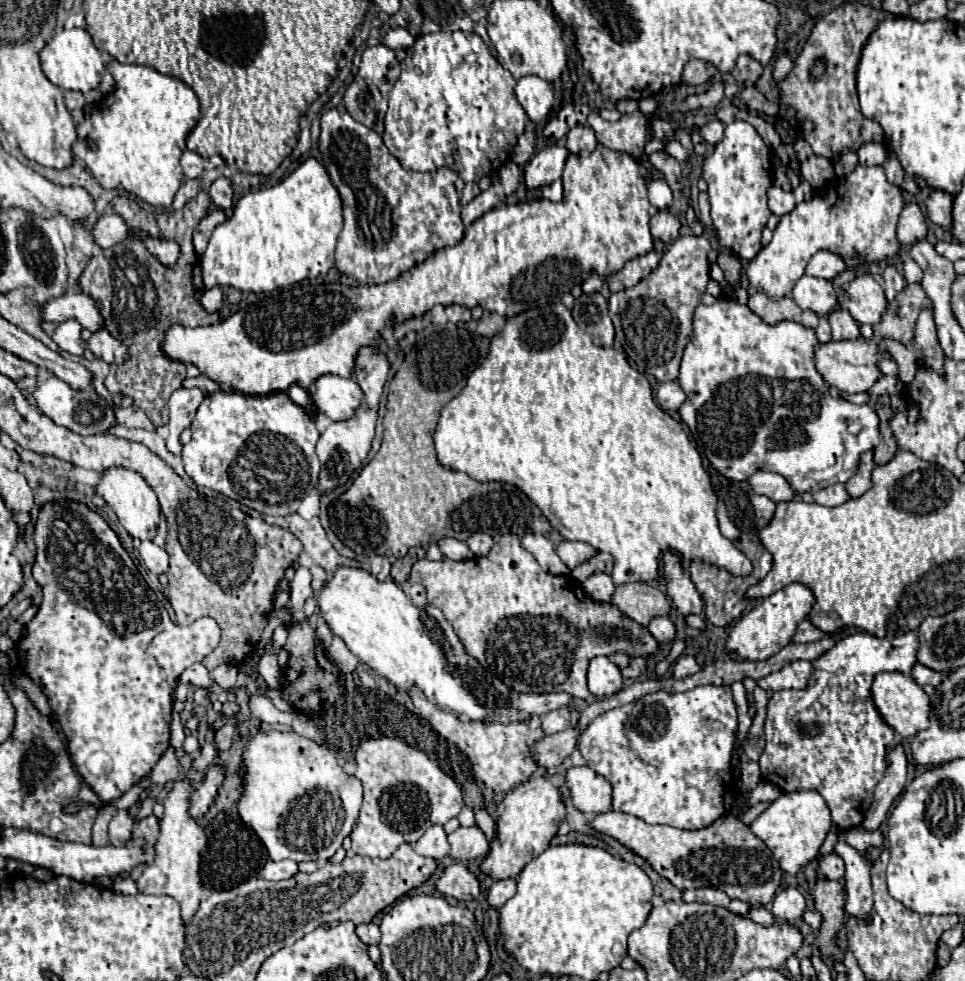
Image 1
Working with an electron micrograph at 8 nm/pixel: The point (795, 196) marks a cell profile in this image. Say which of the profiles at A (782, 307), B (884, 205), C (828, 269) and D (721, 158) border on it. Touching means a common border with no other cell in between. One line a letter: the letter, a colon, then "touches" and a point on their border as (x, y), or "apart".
A: apart
B: touches (792, 209)
C: apart
D: touches (767, 200)

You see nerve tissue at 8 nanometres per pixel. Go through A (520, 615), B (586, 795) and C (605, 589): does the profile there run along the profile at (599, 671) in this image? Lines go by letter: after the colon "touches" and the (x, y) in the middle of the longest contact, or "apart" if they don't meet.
A: touches (587, 670)
B: apart
C: apart

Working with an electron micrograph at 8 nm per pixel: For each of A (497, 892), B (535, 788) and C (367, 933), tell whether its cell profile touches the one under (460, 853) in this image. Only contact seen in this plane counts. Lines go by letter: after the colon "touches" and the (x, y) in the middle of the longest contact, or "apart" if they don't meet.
A: apart
B: touches (488, 849)
C: apart

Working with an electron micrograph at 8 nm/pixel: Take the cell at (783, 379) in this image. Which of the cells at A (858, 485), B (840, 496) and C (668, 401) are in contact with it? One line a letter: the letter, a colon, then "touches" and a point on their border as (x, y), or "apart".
A: touches (858, 465)
B: touches (828, 485)
C: touches (683, 391)

